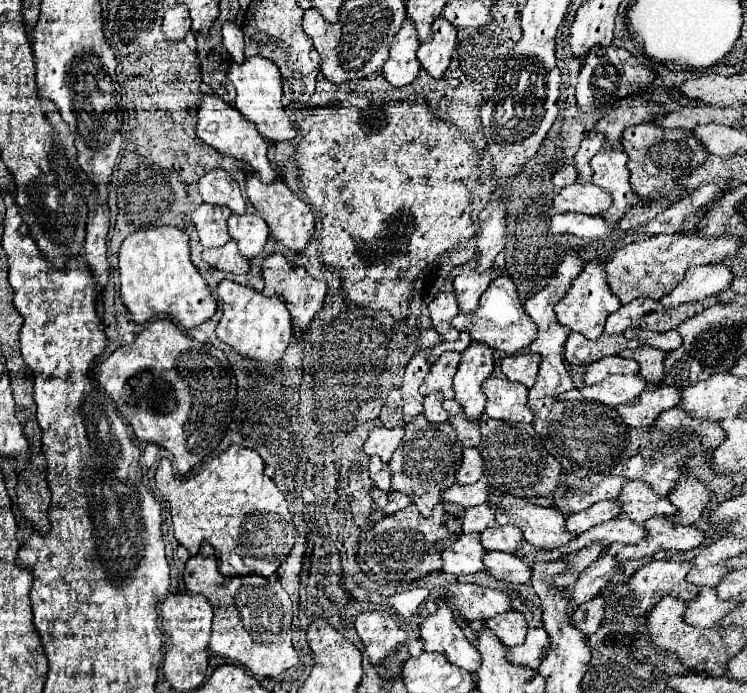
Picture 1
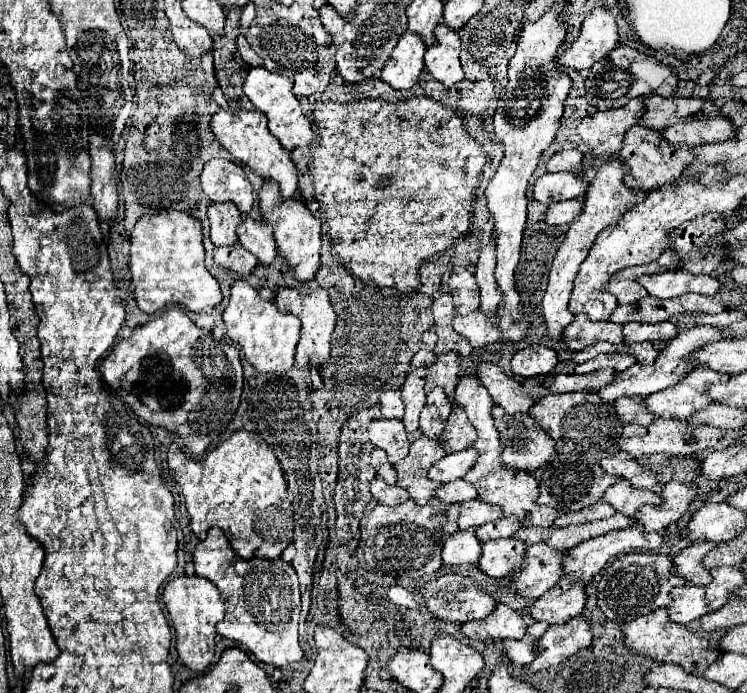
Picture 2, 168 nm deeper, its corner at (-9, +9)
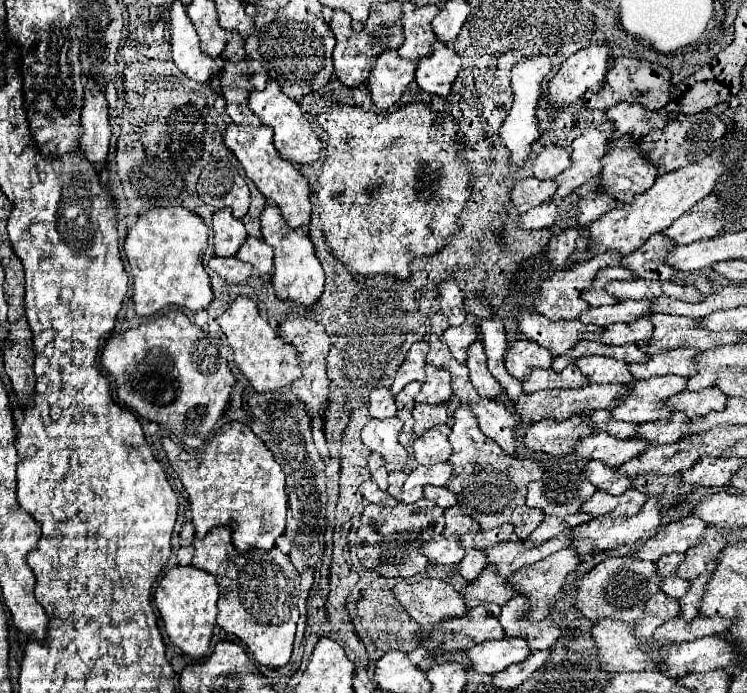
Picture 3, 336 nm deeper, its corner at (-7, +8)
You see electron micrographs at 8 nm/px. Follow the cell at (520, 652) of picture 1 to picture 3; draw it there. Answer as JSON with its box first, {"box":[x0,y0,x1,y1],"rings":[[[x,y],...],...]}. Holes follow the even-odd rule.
{"box":[467,637,531,673],"rings":[[[505,637],[499,641],[483,641],[467,651],[475,671],[479,673],[499,673],[513,663],[521,663],[531,655],[531,647],[523,637]]]}

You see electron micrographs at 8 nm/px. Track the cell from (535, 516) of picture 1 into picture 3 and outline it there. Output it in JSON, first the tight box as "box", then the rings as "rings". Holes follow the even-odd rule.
{"box":[447,403,545,539],"rings":[[[461,403],[453,413],[453,419],[455,423],[449,433],[453,455],[449,457],[449,463],[455,467],[455,473],[447,483],[447,489],[457,495],[463,513],[473,517],[481,525],[481,529],[495,529],[503,523],[511,523],[515,525],[515,535],[519,539],[527,539],[545,519],[545,513],[525,505],[527,485],[543,475],[539,461],[517,459],[503,453],[503,449],[479,429],[469,405]]]}

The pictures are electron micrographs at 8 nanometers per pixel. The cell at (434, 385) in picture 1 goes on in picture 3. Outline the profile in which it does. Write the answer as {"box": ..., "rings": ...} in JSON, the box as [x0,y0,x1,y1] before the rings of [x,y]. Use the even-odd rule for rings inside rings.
{"box":[415,365,453,405],"rings":[[[427,365],[425,371],[427,371],[427,379],[425,379],[421,391],[417,393],[415,401],[417,403],[423,401],[423,403],[431,403],[431,405],[449,401],[453,395],[451,383],[449,383],[449,373],[435,365]]]}

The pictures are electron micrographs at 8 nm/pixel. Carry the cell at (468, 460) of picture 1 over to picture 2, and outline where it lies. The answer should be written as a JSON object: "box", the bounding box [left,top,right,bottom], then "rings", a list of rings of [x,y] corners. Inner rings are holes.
{"box":[427,448,477,482],"rings":[[[473,448],[453,452],[453,454],[447,454],[441,460],[437,460],[429,468],[427,476],[435,482],[453,482],[453,480],[463,478],[475,460],[477,460],[477,452],[473,452]]]}

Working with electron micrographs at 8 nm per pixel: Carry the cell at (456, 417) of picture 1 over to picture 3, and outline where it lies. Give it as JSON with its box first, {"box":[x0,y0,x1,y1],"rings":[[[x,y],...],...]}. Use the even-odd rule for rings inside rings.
{"box":[413,425,451,465],"rings":[[[435,425],[429,429],[423,439],[415,439],[413,451],[419,465],[433,465],[439,461],[447,461],[451,457],[451,445],[449,445],[449,425]]]}

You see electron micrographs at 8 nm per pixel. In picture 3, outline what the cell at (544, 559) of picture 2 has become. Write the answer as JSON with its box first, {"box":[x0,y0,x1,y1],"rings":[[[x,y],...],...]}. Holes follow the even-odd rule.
{"box":[465,569,515,609],"rings":[[[485,569],[481,573],[479,579],[475,579],[473,583],[469,583],[467,591],[465,591],[465,601],[467,607],[473,609],[477,605],[483,603],[497,603],[497,605],[505,605],[507,601],[511,601],[515,597],[515,589],[511,589],[509,579],[501,579],[495,569]]]}

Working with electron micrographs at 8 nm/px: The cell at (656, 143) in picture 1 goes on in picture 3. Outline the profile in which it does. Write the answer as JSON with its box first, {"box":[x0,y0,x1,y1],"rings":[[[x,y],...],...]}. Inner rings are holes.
{"box":[601,139,659,203],"rings":[[[631,139],[617,141],[605,153],[601,185],[617,201],[631,203],[637,193],[651,189],[659,173],[655,173],[655,165],[647,165],[647,161],[639,157],[637,143],[625,145],[625,141]]]}

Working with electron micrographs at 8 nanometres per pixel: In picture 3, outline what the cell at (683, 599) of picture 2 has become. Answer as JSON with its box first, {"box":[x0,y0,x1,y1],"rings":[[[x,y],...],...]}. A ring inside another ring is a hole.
{"box":[635,593,679,639],"rings":[[[657,593],[647,601],[647,609],[645,609],[645,617],[641,621],[635,623],[635,635],[649,639],[653,637],[655,629],[667,621],[679,617],[679,599],[675,597],[667,597],[665,593]]]}

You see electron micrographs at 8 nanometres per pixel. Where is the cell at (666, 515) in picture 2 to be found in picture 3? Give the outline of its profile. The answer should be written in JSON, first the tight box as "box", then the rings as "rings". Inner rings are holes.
{"box":[573,499,661,555],"rings":[[[647,499],[641,511],[633,517],[597,517],[575,529],[573,545],[583,555],[593,549],[615,549],[621,545],[631,545],[643,537],[643,533],[655,533],[659,529],[661,509],[659,501]]]}

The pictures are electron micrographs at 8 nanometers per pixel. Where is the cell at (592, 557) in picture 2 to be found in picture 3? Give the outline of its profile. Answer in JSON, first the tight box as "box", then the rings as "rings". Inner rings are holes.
{"box":[511,547,581,621],"rings":[[[567,547],[563,551],[557,551],[533,565],[527,565],[523,569],[519,569],[513,577],[511,577],[511,583],[513,587],[519,591],[519,595],[527,595],[531,599],[531,611],[529,611],[529,617],[533,621],[537,619],[543,619],[545,617],[545,607],[551,607],[555,603],[559,603],[565,593],[563,593],[563,585],[565,585],[565,577],[571,575],[573,571],[577,571],[577,567],[581,565],[581,555],[577,553],[575,547]]]}

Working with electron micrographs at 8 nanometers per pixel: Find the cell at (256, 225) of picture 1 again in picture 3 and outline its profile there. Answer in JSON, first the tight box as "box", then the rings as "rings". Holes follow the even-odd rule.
{"box":[237,237,273,275],"rings":[[[247,237],[247,241],[241,245],[237,257],[241,261],[247,261],[255,267],[257,275],[271,275],[273,269],[273,249],[257,237]]]}

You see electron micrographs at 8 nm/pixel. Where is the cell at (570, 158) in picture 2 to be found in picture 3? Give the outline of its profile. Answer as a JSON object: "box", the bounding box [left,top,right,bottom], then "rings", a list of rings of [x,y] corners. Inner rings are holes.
{"box":[533,145,571,179],"rings":[[[551,145],[539,153],[539,157],[533,163],[533,171],[537,179],[553,179],[563,169],[567,169],[567,165],[571,165],[569,151]]]}

